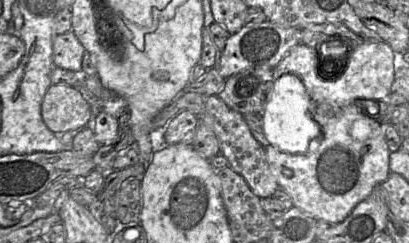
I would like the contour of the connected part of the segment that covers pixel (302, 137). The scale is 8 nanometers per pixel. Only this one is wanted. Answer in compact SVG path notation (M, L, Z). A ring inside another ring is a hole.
M286 73L275 79L263 110L263 131L268 142L290 154L303 154L311 140L321 136L321 127L312 117L312 100L302 80Z

